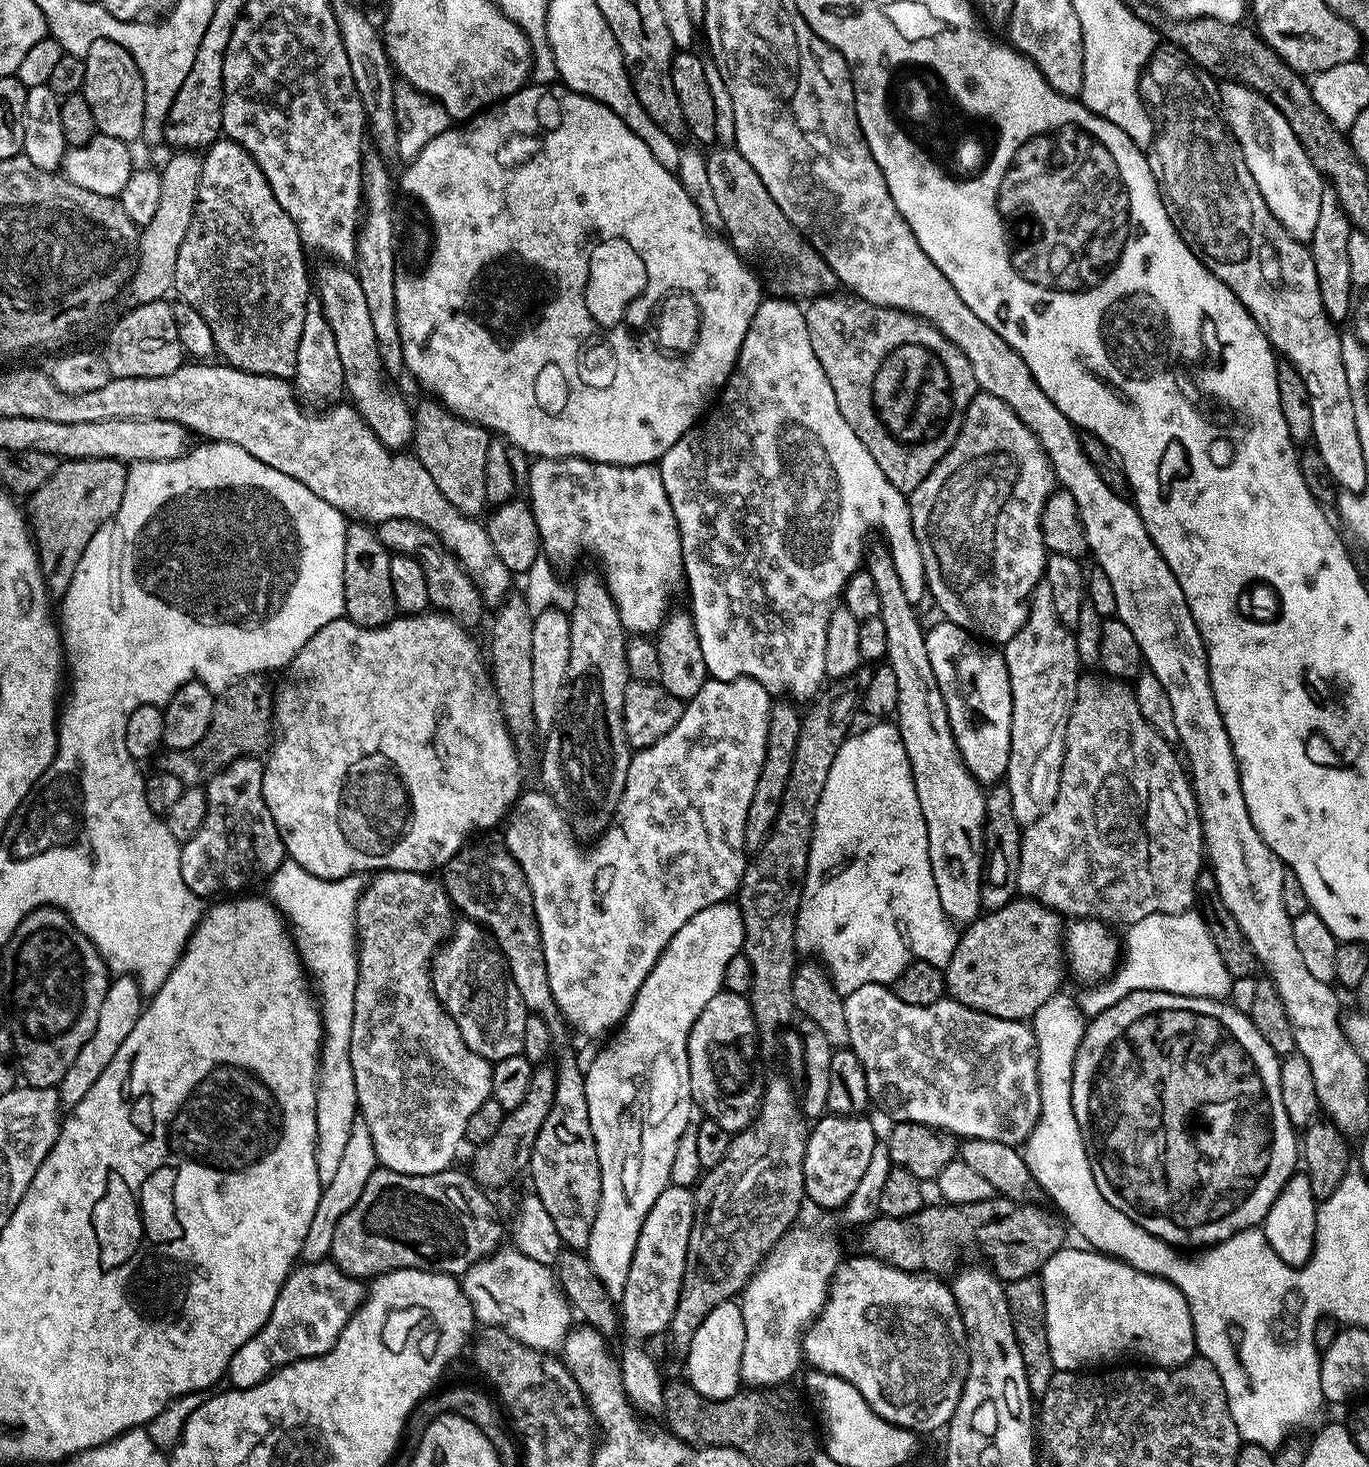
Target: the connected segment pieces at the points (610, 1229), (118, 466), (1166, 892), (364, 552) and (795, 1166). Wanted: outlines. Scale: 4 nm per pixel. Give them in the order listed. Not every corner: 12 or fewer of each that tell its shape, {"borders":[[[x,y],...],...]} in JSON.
{"borders":[[[698,910],[584,1089],[602,1178],[586,1255],[623,1299],[693,1123],[688,1035],[741,955]],[[60,460],[26,500],[49,597],[122,506],[128,468]],[[1081,675],[1018,892],[1129,926],[1187,912],[1196,793],[1133,689]],[[352,522],[344,551],[344,616],[381,628],[397,615],[389,552]],[[784,1076],[693,1189],[687,1357],[805,1203],[810,1128]]]}

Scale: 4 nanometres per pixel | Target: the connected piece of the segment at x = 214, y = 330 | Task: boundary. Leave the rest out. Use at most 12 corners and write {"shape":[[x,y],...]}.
{"shape":[[251,154],[202,156],[174,292],[223,363],[291,381],[310,299]]}

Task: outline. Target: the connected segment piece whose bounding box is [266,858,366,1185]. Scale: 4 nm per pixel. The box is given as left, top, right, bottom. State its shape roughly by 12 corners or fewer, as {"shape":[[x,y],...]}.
{"shape":[[285,858],[267,881],[318,986],[326,1039],[316,1165],[334,1178],[358,1117],[350,1030],[359,875]]}

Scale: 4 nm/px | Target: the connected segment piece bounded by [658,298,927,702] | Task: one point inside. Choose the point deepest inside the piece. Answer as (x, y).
(762, 569)

